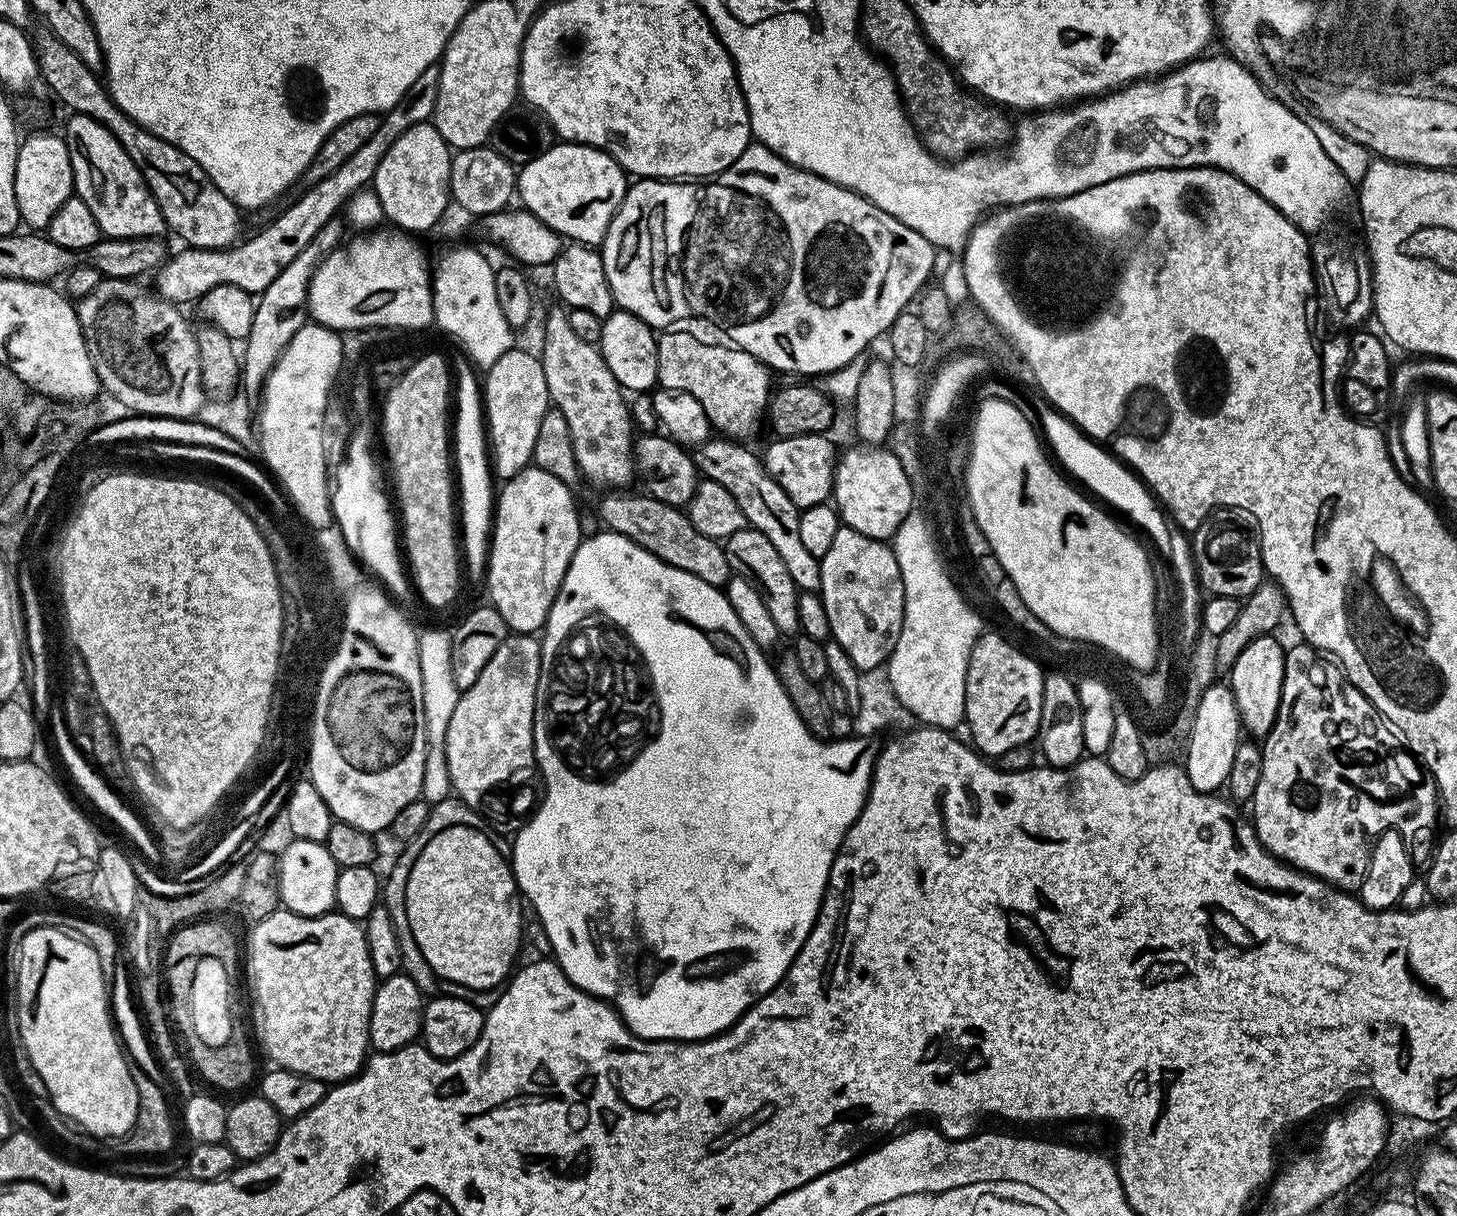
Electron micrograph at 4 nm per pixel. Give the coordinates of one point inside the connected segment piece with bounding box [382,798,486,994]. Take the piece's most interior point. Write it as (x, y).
(451, 812)

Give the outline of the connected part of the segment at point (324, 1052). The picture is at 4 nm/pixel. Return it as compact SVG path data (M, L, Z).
M277 910L264 920L255 921L251 925L252 933L248 936L248 988L252 991L252 1028L251 1031L260 1035L260 1044L266 1055L272 1059L273 1065L294 1070L298 1074L306 1074L310 1078L323 1080L331 1086L342 1080L351 1080L360 1073L370 1055L370 1014L372 999L376 993L378 977L370 966L370 950L364 937L363 927L348 916L329 914L327 916L299 916L287 910Z

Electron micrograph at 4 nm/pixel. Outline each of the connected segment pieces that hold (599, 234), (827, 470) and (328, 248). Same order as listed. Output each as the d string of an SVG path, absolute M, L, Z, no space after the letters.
M553 143L518 172L518 200L524 203L521 205L565 241L589 246L603 245L604 235L629 187L629 177L620 163L608 152L588 144Z
M824 434L814 436L785 436L773 439L773 444L762 452L764 468L790 494L790 502L798 509L818 506L832 496L832 479L836 473L838 448Z
M339 212L334 218L330 218L330 221L314 234L313 241L306 246L306 249L302 250L298 257L294 258L294 261L290 262L290 265L286 266L282 273L274 278L274 282L259 295L255 303L253 325L250 326L250 334L245 340L246 350L240 362L240 384L243 393L249 399L254 400L261 395L269 374L280 360L290 338L301 329L304 323L307 323L309 282L312 280L316 267L345 239L344 230L347 228L347 219L343 213Z

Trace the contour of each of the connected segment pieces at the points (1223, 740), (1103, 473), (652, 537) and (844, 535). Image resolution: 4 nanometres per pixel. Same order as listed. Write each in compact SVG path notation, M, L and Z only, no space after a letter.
M1213 682L1198 702L1193 734L1188 740L1188 749L1182 760L1182 767L1188 773L1196 792L1216 794L1227 785L1230 765L1234 763L1234 750L1238 750L1241 743L1242 725L1232 689L1227 683Z
M1044 402L1041 405L1040 420L1044 423L1045 432L1043 432L1043 435L1046 440L1046 435L1048 435L1048 440L1052 443L1053 449L1051 448L1051 451L1054 456L1054 451L1056 451L1057 457L1055 456L1055 459L1065 469L1068 467L1081 480L1079 483L1089 493L1097 492L1101 496L1099 499L1105 505L1113 504L1118 511L1125 512L1161 548L1162 553L1168 554L1170 552L1171 527L1165 513L1162 511L1161 505L1154 499L1153 493L1149 491L1144 481L1129 471L1111 451L1105 450L1099 443L1093 442L1089 437L1085 436L1071 420L1057 412L1051 404Z
M612 490L601 496L604 497L600 500L600 520L607 531L630 538L638 546L650 550L650 554L662 558L662 562L678 566L686 570L686 574L694 574L694 578L702 578L702 582L718 590L723 589L734 574L724 553L723 543L706 538L706 534L698 534L687 511L655 500L647 494L635 496L632 490Z
M842 526L838 530L838 534L834 534L834 542L830 546L830 550L826 550L826 554L819 557L820 562L820 591L819 596L826 606L826 618L830 618L830 630L832 631L831 639L838 642L838 646L842 646L842 650L846 650L846 654L850 658L850 662L854 662L854 666L859 668L861 673L868 674L871 668L887 665L888 656L894 650L894 646L898 642L898 634L904 625L904 583L902 582L902 574L898 566L898 558L895 551L885 541L875 540L866 534L858 534L858 530Z

